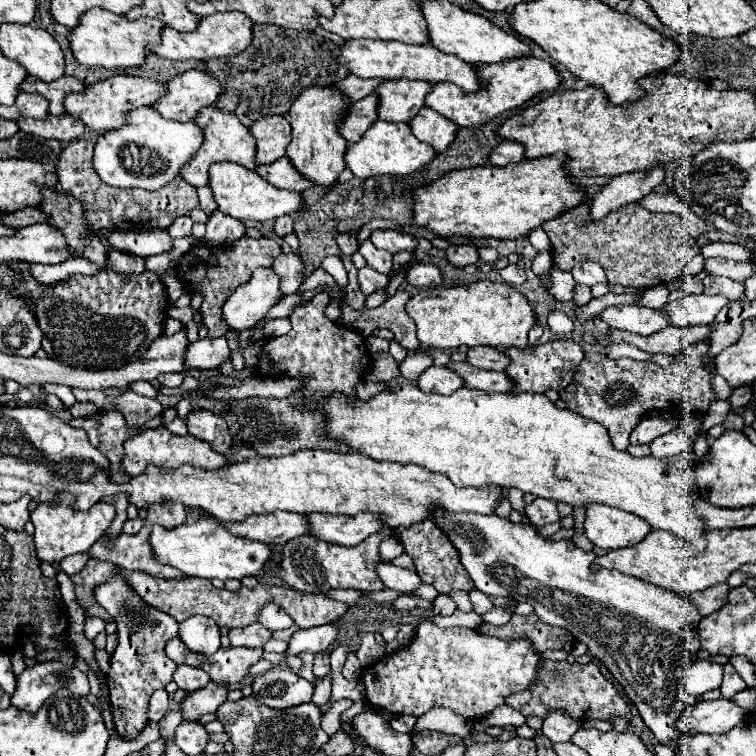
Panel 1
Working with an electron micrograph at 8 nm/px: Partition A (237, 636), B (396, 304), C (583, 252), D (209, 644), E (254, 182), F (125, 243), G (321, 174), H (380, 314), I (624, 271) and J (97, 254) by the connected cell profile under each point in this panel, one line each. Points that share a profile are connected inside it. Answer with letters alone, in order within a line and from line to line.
A
B H
C I
D
E
F
G
J

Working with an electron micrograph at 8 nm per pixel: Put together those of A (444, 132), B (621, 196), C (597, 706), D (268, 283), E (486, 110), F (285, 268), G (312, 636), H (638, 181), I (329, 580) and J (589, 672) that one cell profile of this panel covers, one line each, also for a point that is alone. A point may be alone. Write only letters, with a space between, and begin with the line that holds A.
A
B H
C J
D
E
F
G
I

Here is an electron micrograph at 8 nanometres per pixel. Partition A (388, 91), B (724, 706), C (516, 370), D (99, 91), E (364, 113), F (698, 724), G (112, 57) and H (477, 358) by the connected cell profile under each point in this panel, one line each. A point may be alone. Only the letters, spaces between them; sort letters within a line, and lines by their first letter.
A
B F
C
D
E
G
H

